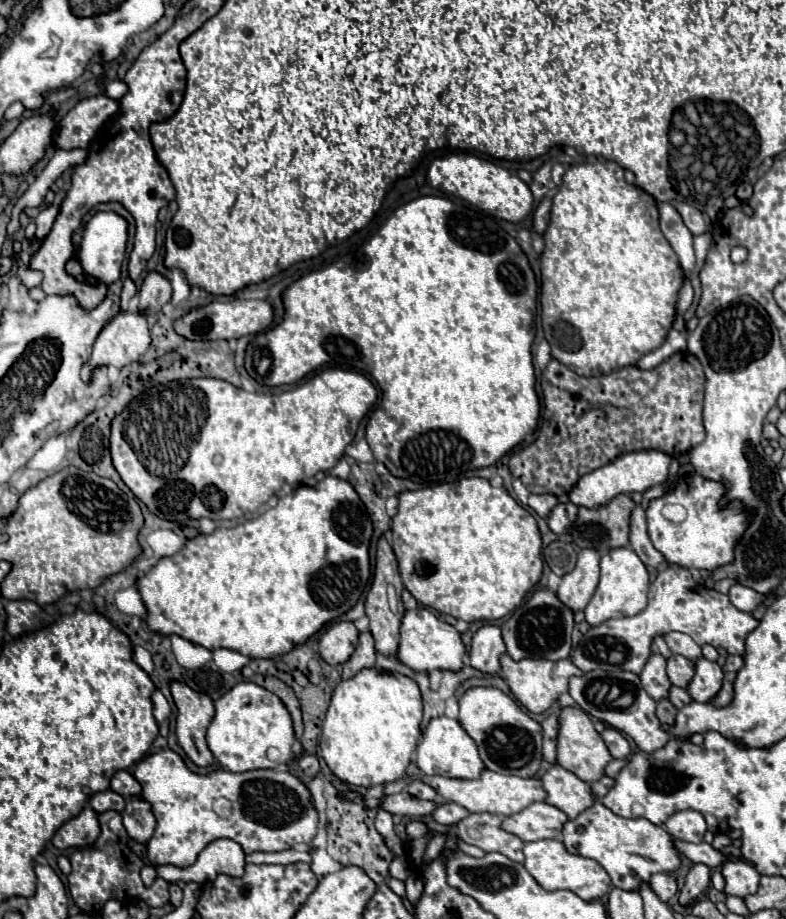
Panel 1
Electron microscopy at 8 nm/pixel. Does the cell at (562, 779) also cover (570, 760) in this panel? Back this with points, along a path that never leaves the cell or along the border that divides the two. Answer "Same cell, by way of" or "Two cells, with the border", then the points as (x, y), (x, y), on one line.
Two cells, with the border (556, 763), (591, 785)

